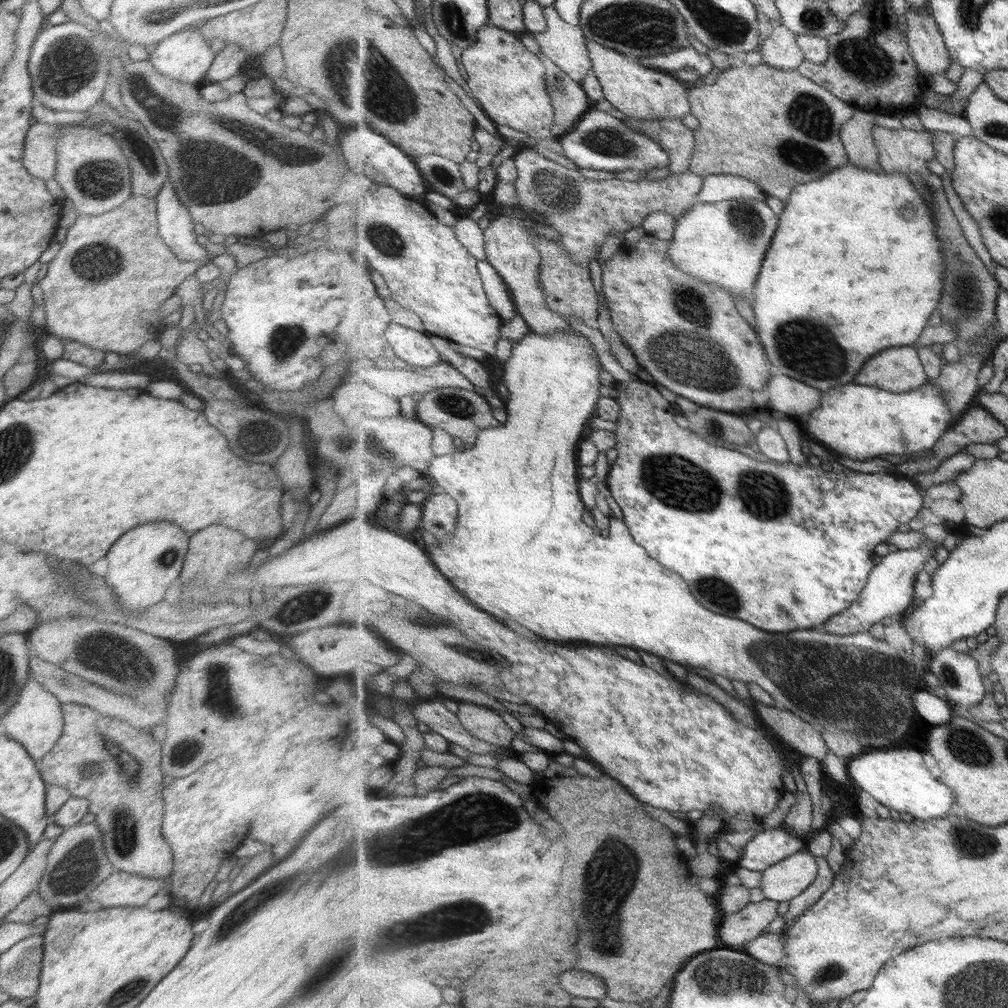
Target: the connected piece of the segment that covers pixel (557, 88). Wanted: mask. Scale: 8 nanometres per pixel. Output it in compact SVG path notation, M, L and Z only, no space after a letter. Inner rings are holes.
M539 54L548 68L548 92L556 106L555 126L564 126L568 133L574 132L576 126L594 108L590 95L583 83L574 80L548 54Z

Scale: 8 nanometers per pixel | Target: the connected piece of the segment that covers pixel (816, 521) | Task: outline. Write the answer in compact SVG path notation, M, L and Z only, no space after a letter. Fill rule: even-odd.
M635 377L631 382L617 382L618 391L615 400L621 406L618 426L617 445L620 452L619 460L610 467L606 484L610 488L613 498L621 506L624 512L624 520L629 526L638 544L647 548L647 551L669 569L680 572L694 588L696 596L700 596L702 604L708 604L714 612L720 612L724 616L736 616L742 620L748 620L750 624L756 624L758 628L764 628L768 632L792 632L792 630L806 630L822 628L832 616L847 611L864 592L876 568L874 554L876 546L882 542L888 543L898 526L912 522L918 517L920 510L926 506L924 496L920 494L918 486L910 482L910 478L900 480L890 473L862 474L862 472L826 472L824 468L816 466L800 466L792 462L762 462L751 456L743 454L736 449L718 448L694 434L692 430L682 428L676 422L676 412L672 402L668 402L661 393L660 387L652 383L646 383Z

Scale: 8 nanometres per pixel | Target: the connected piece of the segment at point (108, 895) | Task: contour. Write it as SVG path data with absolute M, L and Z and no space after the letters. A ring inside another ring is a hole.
M115 871L104 882L88 893L86 901L96 902L102 908L144 907L160 888L169 886L169 878L138 877L126 872Z

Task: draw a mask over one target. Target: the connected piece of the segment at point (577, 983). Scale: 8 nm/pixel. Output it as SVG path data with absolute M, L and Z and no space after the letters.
M571 969L567 973L563 972L561 985L570 994L574 994L580 998L595 998L601 1001L609 997L606 982L600 976L595 976L590 972L581 972L576 969Z

